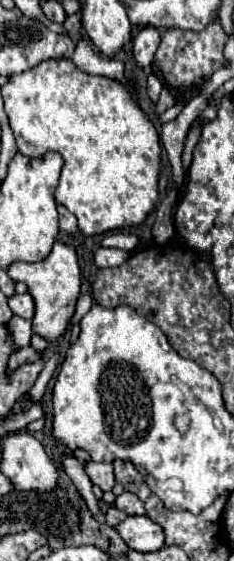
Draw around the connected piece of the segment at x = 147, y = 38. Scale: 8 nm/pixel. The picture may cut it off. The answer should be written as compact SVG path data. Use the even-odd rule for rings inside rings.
M144 27L134 39L134 57L140 67L148 67L154 61L154 53L160 45L160 33L156 27Z

